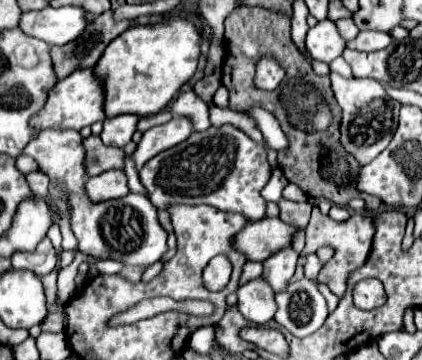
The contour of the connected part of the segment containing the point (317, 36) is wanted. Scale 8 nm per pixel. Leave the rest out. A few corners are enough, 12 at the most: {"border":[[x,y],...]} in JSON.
{"border":[[317,22],[305,44],[311,58],[327,62],[341,56],[345,40],[335,22]]}

